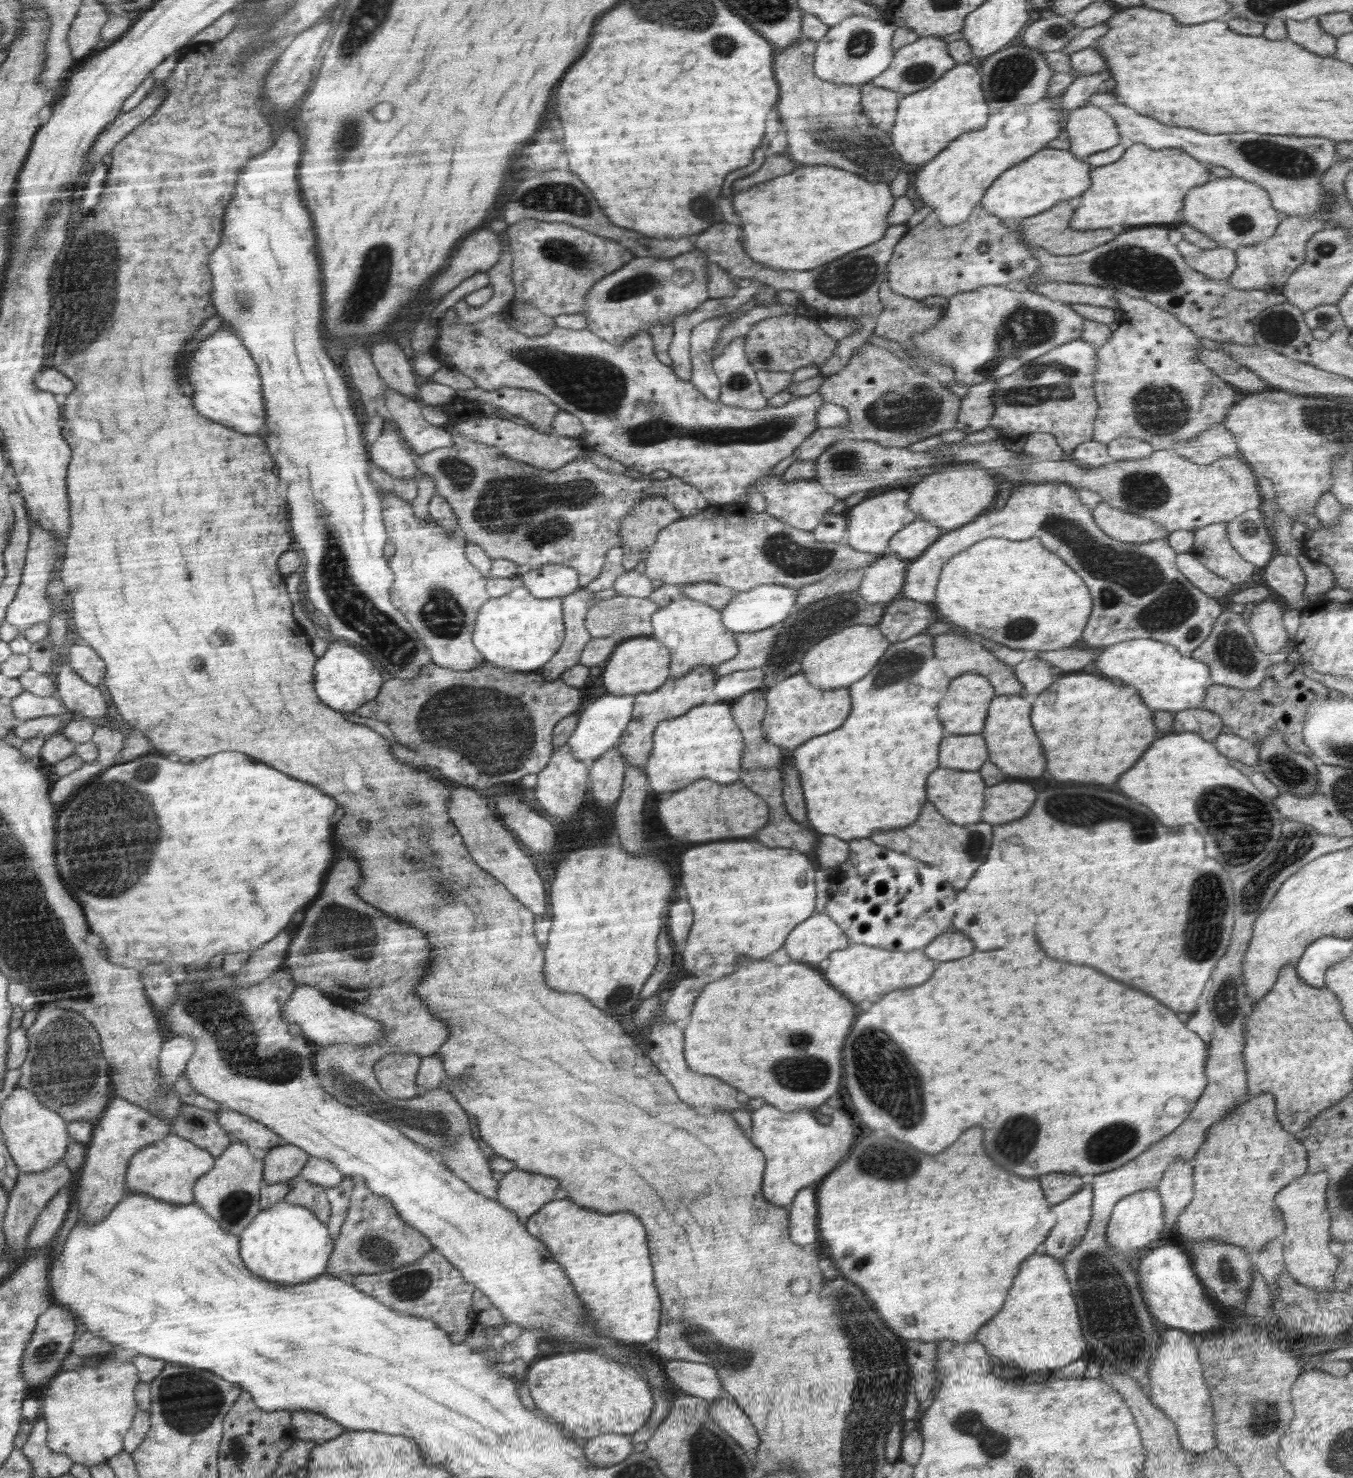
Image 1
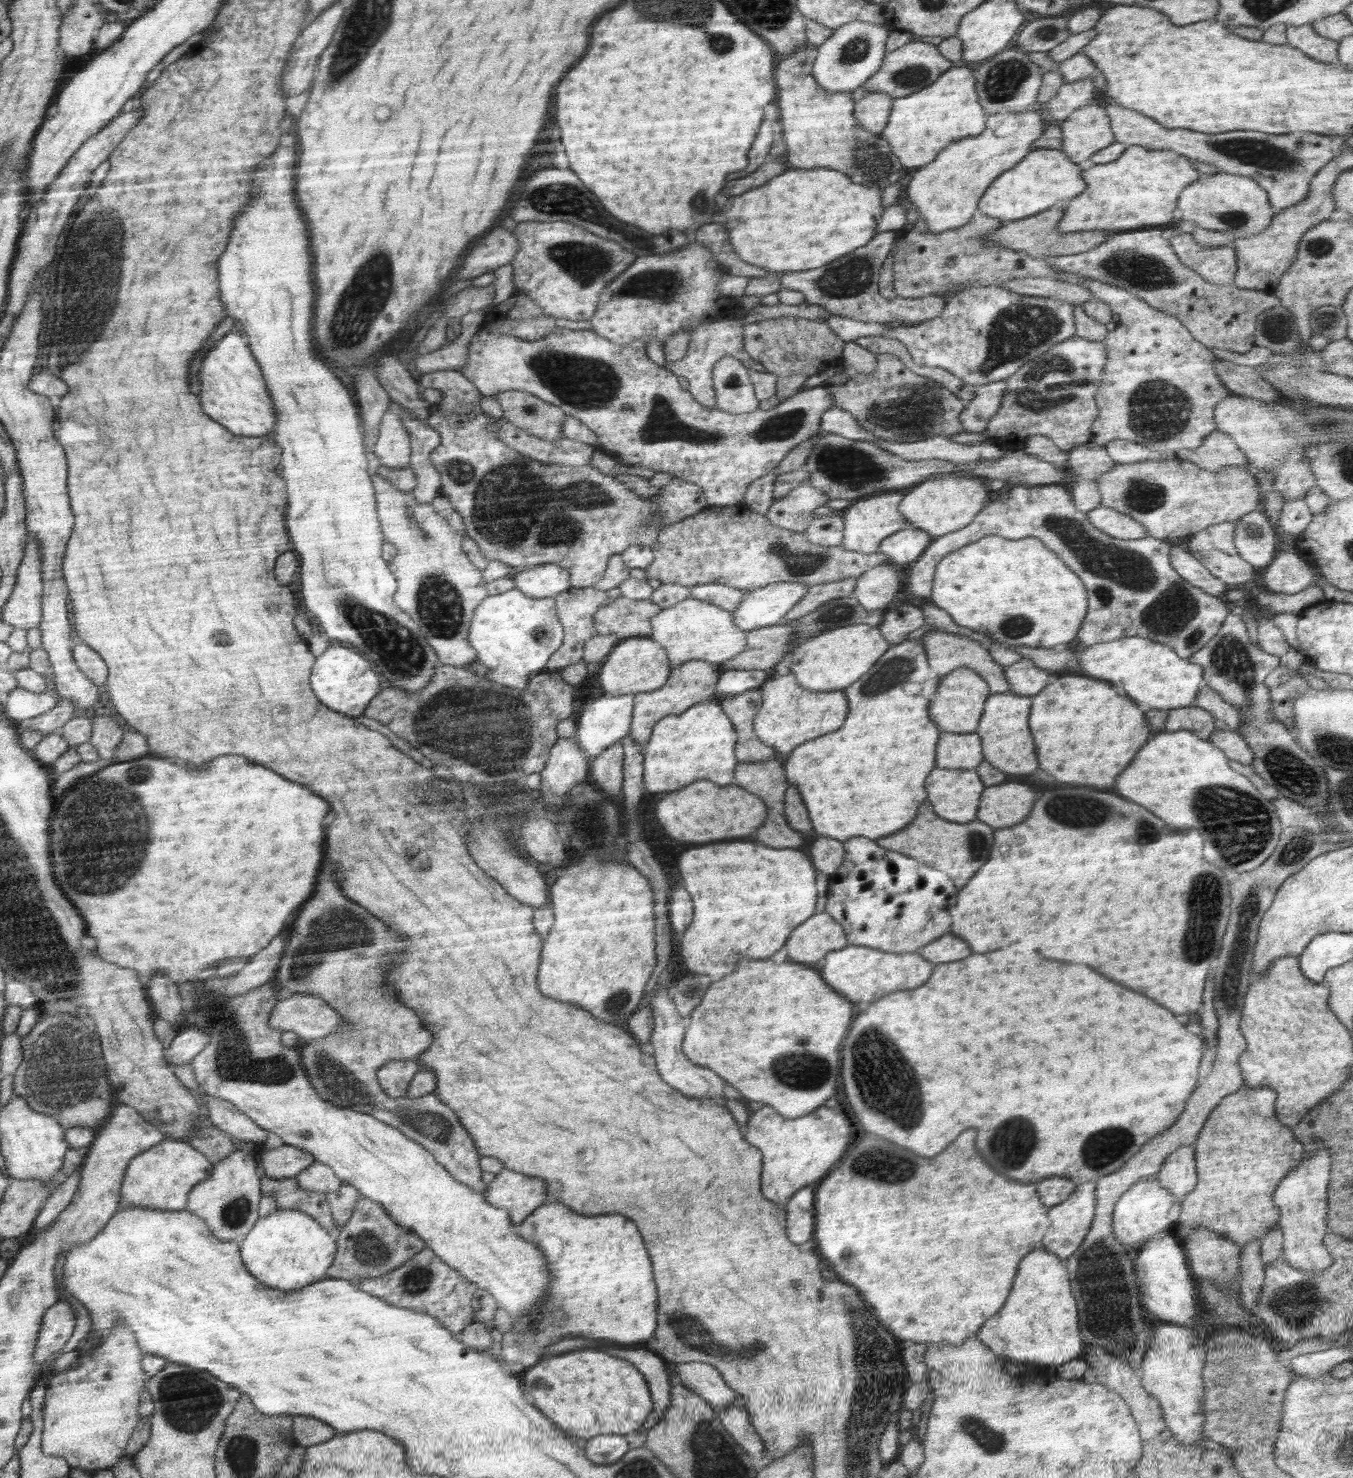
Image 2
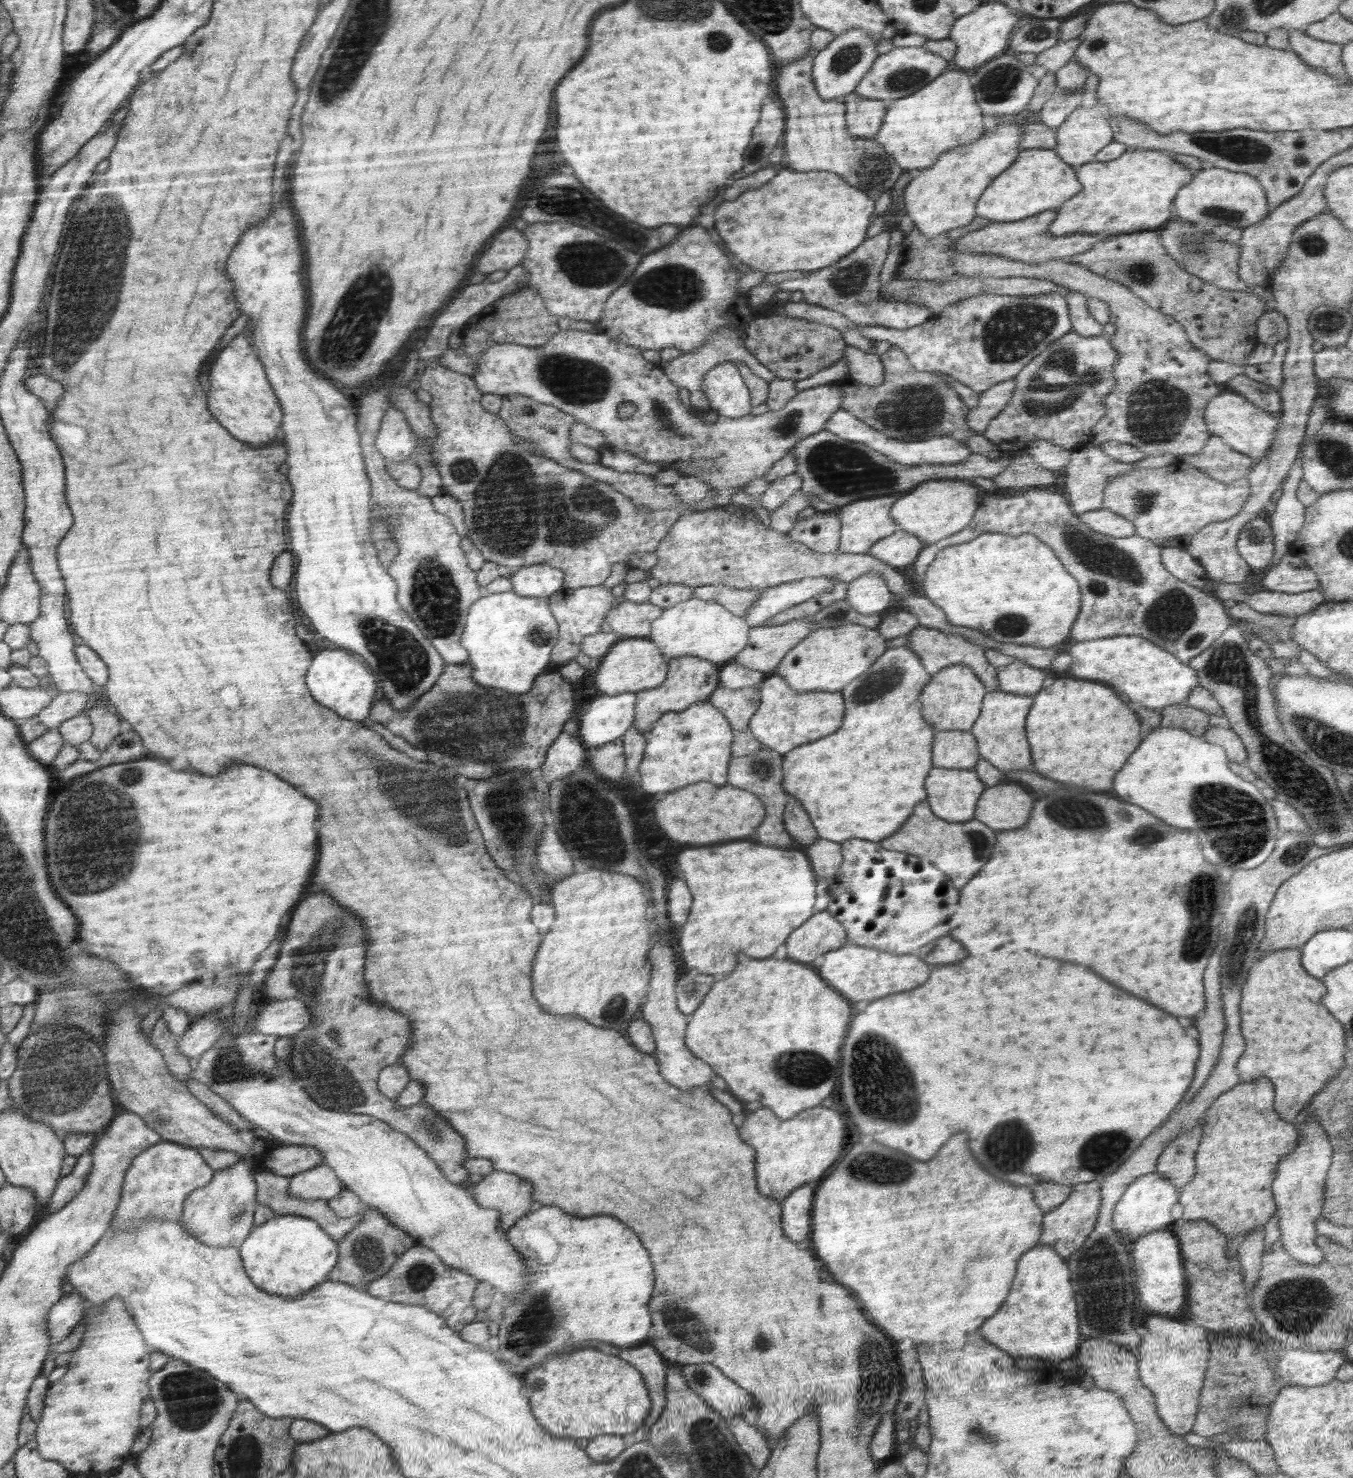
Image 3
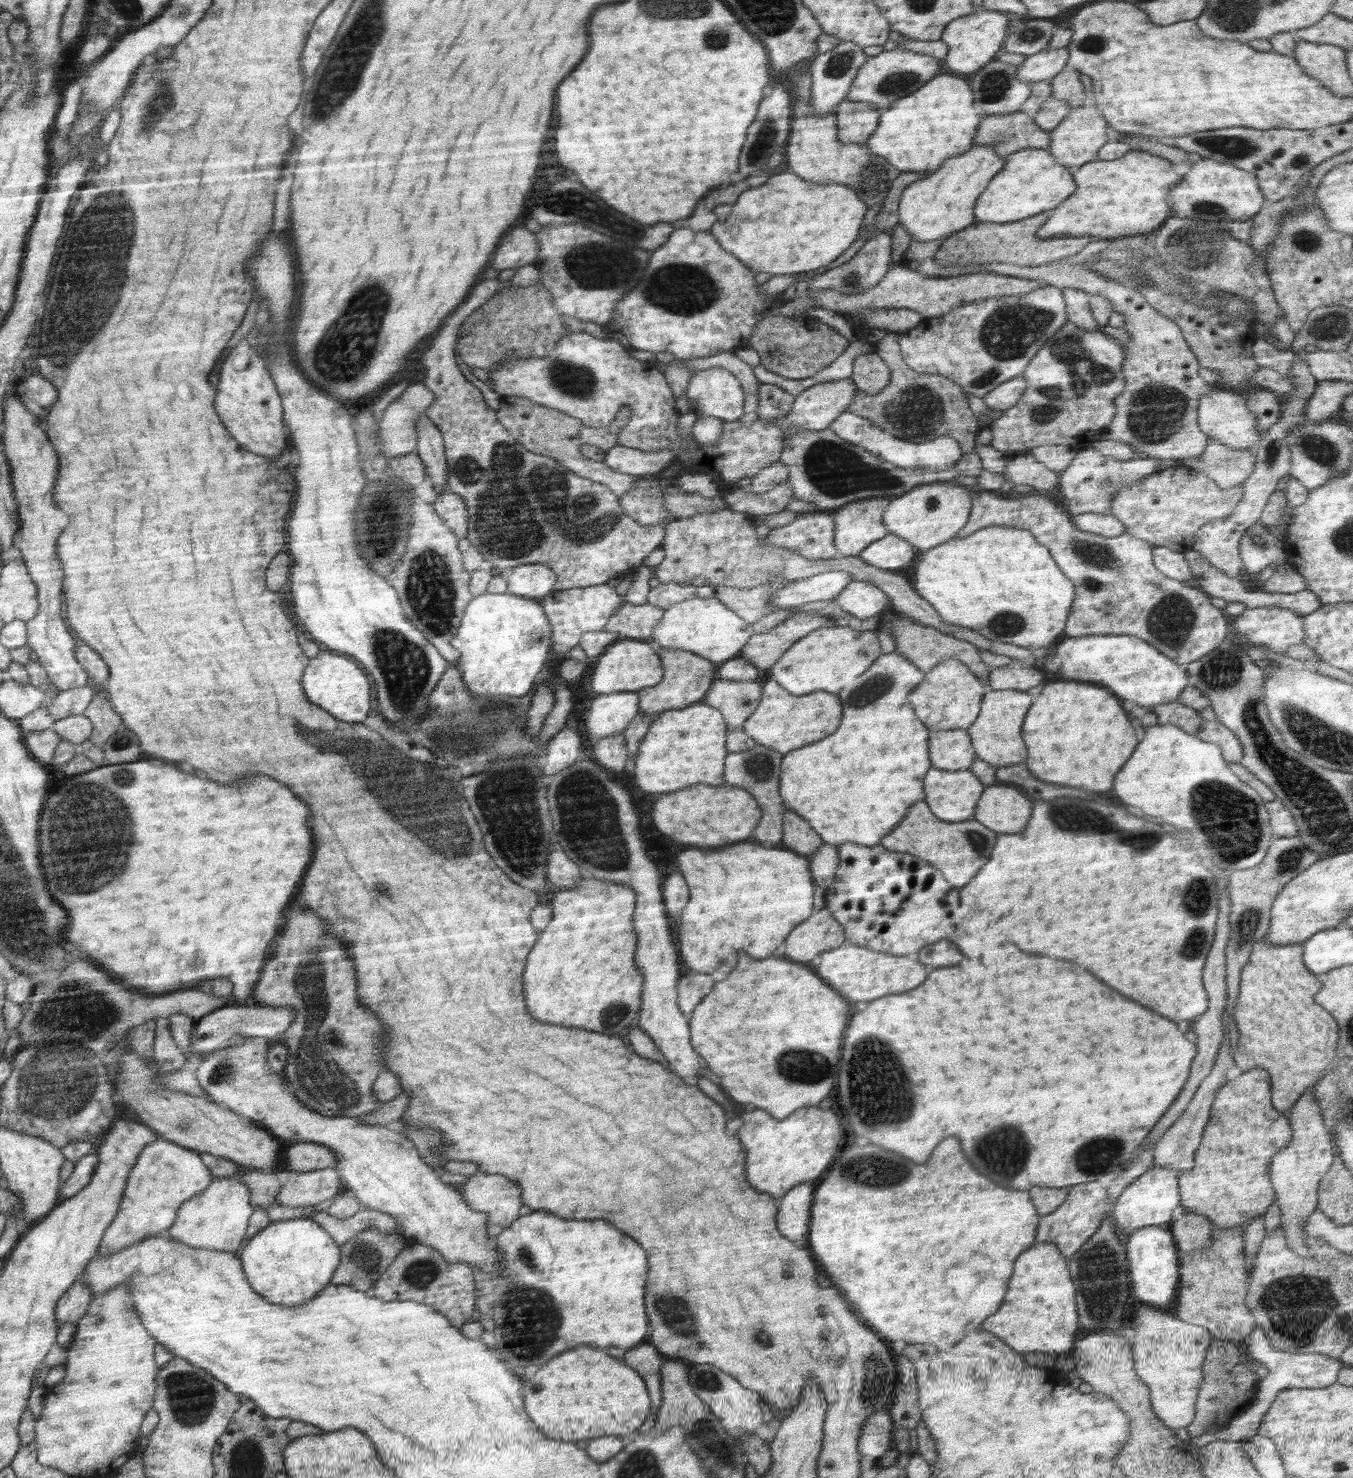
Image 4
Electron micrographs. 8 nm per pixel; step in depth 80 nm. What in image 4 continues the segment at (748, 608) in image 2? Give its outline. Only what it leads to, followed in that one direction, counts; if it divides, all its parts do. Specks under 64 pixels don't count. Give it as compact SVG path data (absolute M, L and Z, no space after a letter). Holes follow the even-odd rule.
M840 569L790 581L788 586L779 588L772 595L768 604L776 611L788 610L820 600L835 600L852 580L850 573Z

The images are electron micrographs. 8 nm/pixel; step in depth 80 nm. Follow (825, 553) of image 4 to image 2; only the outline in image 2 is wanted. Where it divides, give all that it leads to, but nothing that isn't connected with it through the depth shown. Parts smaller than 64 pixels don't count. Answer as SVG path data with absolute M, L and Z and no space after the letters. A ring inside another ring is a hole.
M840 513L814 517L806 528L808 542L822 546L838 546L843 539L844 521Z

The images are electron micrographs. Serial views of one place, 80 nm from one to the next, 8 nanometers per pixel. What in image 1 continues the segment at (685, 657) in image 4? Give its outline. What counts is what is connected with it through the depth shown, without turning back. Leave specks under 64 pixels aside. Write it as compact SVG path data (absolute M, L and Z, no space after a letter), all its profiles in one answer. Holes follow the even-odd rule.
M700 666L692 669L684 677L668 680L662 688L656 689L654 692L635 695L634 715L631 717L626 732L615 746L623 754L624 764L640 767L645 772L648 755L652 750L652 737L658 723L671 718L682 717L695 706L711 701L717 680L718 677L715 675L714 668Z

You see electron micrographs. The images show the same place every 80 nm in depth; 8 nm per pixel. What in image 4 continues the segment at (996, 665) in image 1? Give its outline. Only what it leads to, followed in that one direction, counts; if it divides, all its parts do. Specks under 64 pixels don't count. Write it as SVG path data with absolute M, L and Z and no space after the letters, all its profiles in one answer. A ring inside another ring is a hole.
M900 616L890 622L892 625L892 636L894 636L895 652L902 655L904 659L908 659L912 665L916 666L918 670L927 673L932 667L940 662L946 660L958 660L971 670L971 673L979 678L984 684L987 684L987 678L992 668L982 663L980 657L981 650L970 642L954 638L952 635L940 633L934 628L920 625L918 623L912 624L908 620L902 620Z

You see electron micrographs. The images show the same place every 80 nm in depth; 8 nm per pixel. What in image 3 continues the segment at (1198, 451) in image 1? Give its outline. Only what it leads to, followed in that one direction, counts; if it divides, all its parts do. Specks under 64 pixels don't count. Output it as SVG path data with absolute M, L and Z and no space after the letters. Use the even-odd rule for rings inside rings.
M1211 435L1198 454L1186 454L1180 460L1204 471L1218 482L1226 483L1247 476L1256 463L1252 457L1228 446L1218 435Z

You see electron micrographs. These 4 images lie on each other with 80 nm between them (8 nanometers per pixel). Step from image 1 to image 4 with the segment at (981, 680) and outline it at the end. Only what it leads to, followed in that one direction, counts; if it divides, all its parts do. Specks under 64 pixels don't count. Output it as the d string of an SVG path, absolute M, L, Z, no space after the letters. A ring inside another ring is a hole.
M958 660L940 662L925 673L924 680L919 682L907 701L912 704L918 720L929 732L942 730L968 729L979 715L986 685L976 678L971 670Z

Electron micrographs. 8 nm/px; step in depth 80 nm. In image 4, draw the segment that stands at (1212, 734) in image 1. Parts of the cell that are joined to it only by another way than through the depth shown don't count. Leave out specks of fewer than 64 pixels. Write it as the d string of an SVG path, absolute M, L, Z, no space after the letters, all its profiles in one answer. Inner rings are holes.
M1178 700L1153 706L1152 710L1157 716L1158 725L1173 724L1173 726L1179 727L1182 731L1192 735L1200 730L1200 726L1205 720L1198 715L1196 709L1184 706Z

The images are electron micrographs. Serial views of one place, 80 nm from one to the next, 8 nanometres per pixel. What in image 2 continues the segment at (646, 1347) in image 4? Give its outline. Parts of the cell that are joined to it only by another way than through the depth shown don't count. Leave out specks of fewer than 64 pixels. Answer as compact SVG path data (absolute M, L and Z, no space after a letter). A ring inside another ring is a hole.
M608 1350L608 1354L616 1354L616 1358L624 1358L625 1361L631 1362L644 1374L647 1385L650 1387L654 1408L641 1428L632 1436L626 1436L632 1442L632 1448L641 1447L645 1444L647 1437L644 1434L657 1425L667 1411L671 1401L671 1378L668 1376L662 1358L653 1350Z

